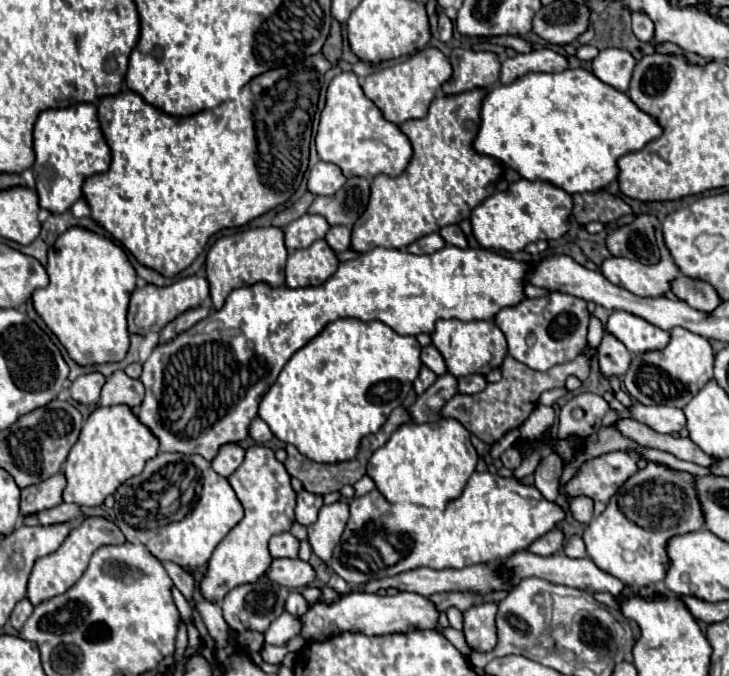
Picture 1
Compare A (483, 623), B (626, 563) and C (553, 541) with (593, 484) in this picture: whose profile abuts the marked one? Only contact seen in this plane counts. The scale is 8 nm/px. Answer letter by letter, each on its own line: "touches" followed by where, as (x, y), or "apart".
A: apart
B: touches (621, 485)
C: apart

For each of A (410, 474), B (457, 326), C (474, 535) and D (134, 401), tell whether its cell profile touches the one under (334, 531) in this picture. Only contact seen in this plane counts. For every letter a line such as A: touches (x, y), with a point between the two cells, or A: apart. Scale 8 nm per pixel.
A: apart
B: apart
C: touches (346, 523)
D: apart

